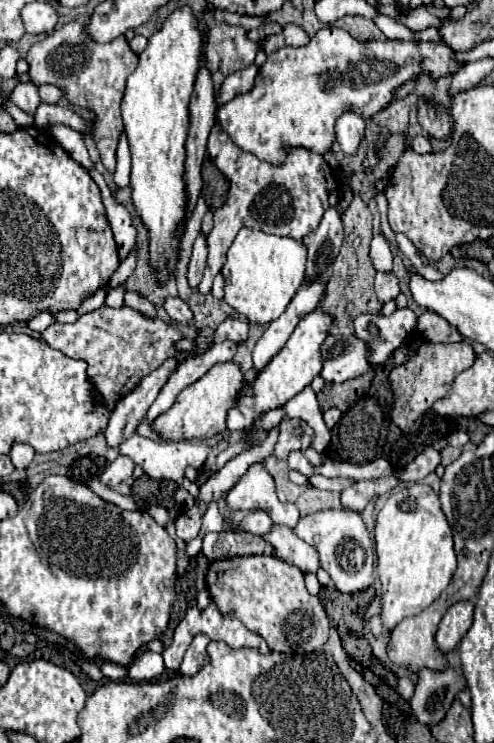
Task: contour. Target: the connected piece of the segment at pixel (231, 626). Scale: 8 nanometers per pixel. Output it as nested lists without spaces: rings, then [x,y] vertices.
[[[210,603],[204,611],[200,611],[198,607],[192,607],[192,609],[186,611],[184,619],[180,621],[180,625],[178,625],[176,631],[174,631],[174,641],[172,641],[172,645],[162,653],[164,663],[166,663],[168,669],[176,671],[176,669],[180,667],[180,661],[182,661],[182,657],[184,657],[184,651],[188,649],[190,641],[192,641],[198,633],[206,633],[212,641],[224,641],[224,643],[226,643],[228,647],[232,647],[232,649],[240,649],[240,647],[254,647],[254,649],[256,649],[256,647],[260,645],[258,649],[261,653],[266,654],[270,651],[266,641],[262,640],[260,644],[260,639],[262,639],[260,635],[256,635],[256,633],[244,629],[244,625],[242,625],[240,621],[236,621],[232,615],[224,617],[224,615],[216,609],[216,605]]]

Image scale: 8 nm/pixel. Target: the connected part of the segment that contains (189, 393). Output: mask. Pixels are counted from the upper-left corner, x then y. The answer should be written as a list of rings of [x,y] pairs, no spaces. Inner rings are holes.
[[[234,361],[216,363],[206,375],[202,375],[198,381],[194,381],[190,387],[186,387],[176,403],[162,413],[152,427],[168,441],[184,441],[184,439],[206,439],[214,437],[216,433],[226,431],[226,415],[232,407],[236,407],[238,397],[242,395],[246,381],[244,373],[240,371],[240,365]]]

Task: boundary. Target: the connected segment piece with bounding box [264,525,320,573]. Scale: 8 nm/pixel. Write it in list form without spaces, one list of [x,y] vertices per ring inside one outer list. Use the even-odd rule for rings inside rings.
[[[274,525],[274,529],[264,535],[264,539],[268,543],[272,543],[272,547],[276,549],[276,557],[284,559],[286,563],[292,563],[296,567],[300,567],[304,573],[316,573],[320,567],[320,559],[318,559],[318,551],[308,545],[306,541],[300,541],[292,529],[284,527],[284,525]]]

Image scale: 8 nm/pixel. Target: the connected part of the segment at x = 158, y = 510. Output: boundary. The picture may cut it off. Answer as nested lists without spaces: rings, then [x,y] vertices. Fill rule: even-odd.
[[[152,505],[152,507],[148,507],[146,511],[148,511],[148,513],[156,519],[156,523],[162,525],[162,527],[166,527],[166,525],[170,523],[170,515],[168,515],[168,511],[166,511],[164,507],[160,507],[160,505]]]

